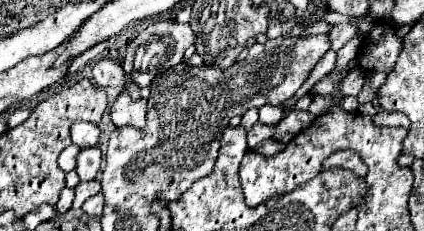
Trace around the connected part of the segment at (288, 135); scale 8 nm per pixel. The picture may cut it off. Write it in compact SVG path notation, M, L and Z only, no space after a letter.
M290 110L286 114L286 118L278 124L278 130L274 134L276 140L282 142L290 142L294 136L298 136L302 130L306 130L316 116L312 116L308 110L306 112L298 112L298 110Z

